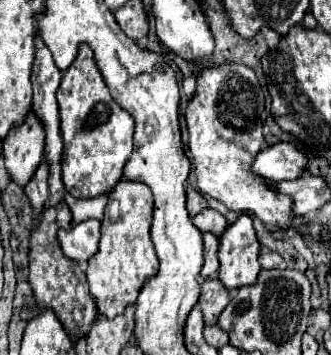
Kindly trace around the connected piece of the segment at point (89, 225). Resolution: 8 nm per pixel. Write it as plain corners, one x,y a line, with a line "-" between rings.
85,219
71,229
61,229
57,237
63,253
77,263
85,263
97,251
97,243
101,237
99,227
99,219

